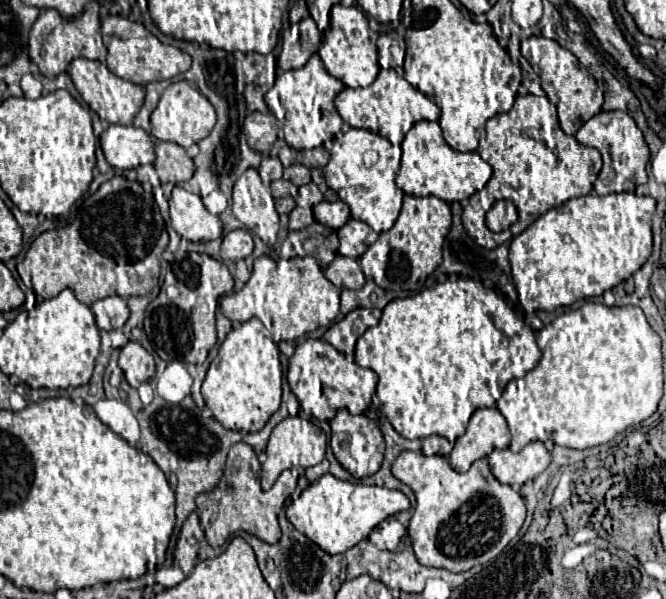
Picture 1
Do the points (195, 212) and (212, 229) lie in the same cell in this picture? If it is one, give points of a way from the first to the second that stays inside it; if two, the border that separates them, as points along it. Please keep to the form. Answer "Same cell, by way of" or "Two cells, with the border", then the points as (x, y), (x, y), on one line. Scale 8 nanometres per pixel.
Same cell, by way of (203, 222)

